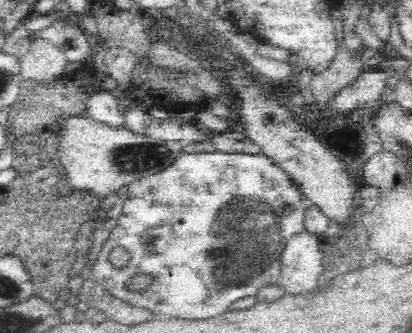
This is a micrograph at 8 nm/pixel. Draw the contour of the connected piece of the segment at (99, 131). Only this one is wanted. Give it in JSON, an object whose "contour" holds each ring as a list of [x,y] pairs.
{"contour":[[[89,116],[72,117],[60,125],[60,150],[57,154],[66,166],[72,186],[78,190],[92,190],[100,198],[116,194],[116,190],[136,179],[162,172],[180,156],[185,144],[153,139],[128,130],[124,125],[111,127]]]}

